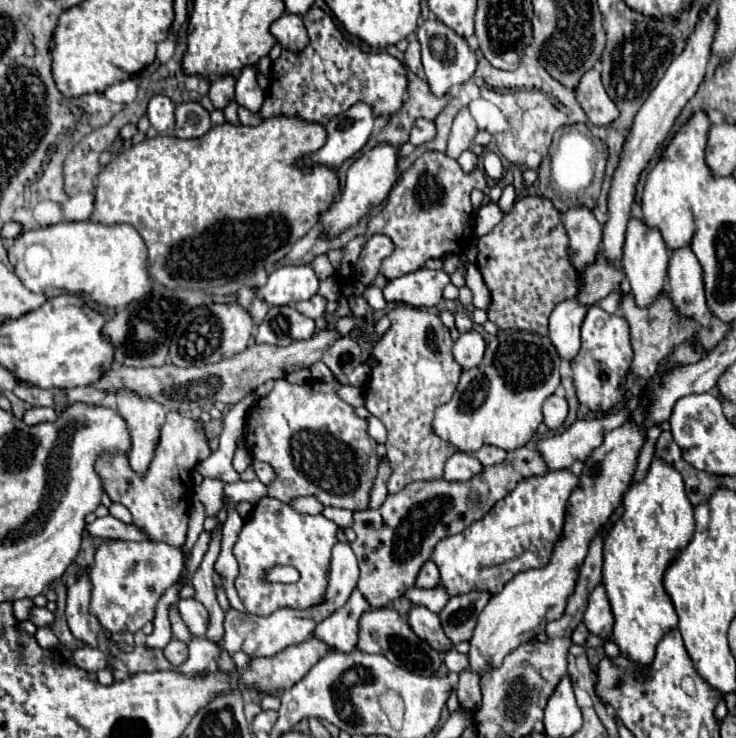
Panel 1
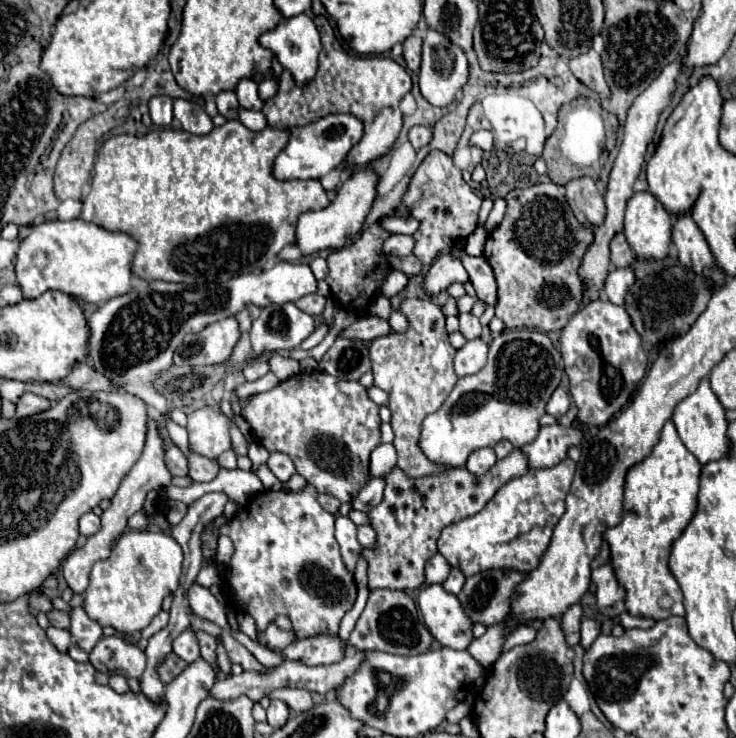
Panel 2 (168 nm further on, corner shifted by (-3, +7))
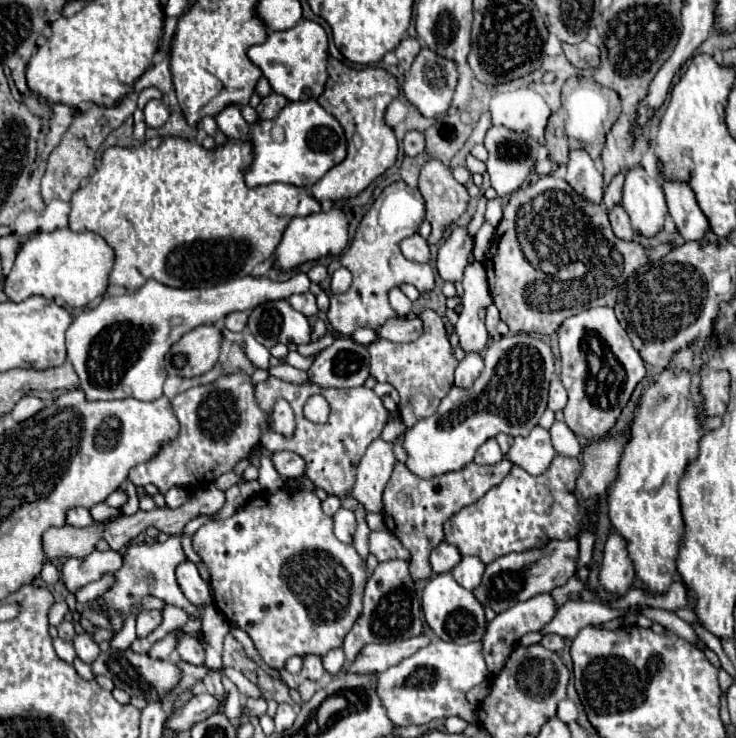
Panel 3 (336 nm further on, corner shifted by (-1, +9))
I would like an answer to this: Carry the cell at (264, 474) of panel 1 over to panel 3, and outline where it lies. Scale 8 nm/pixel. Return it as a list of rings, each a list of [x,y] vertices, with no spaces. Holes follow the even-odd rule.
[[[274,452],[270,460],[272,460],[276,472],[278,472],[284,480],[288,480],[288,478],[298,478],[298,476],[302,476],[304,470],[306,470],[304,460],[302,460],[298,454],[294,454],[294,452]]]

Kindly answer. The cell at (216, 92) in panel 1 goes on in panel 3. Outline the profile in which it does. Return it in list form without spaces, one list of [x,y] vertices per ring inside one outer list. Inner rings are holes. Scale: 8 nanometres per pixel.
[[[230,104],[224,110],[220,110],[216,114],[216,124],[228,138],[234,138],[234,140],[244,140],[250,132],[250,126],[240,114],[240,108],[236,104]]]

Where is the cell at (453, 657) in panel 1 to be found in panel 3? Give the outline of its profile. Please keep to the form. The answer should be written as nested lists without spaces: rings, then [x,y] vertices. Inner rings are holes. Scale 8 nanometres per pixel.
[[[538,594],[526,602],[518,602],[516,606],[508,608],[506,612],[500,612],[492,622],[488,622],[486,634],[482,638],[482,654],[484,654],[484,660],[488,664],[488,672],[498,674],[502,670],[502,664],[508,660],[510,652],[514,650],[514,646],[520,642],[520,638],[526,632],[542,630],[554,618],[554,614],[556,614],[556,604],[554,604],[552,596],[550,594]]]

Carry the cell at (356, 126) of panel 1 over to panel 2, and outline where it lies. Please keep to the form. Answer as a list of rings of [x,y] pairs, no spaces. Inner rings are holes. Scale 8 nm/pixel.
[[[328,114],[312,124],[290,128],[288,144],[276,156],[272,174],[276,180],[320,180],[330,170],[342,166],[352,146],[360,142],[362,132],[362,122],[350,114]]]

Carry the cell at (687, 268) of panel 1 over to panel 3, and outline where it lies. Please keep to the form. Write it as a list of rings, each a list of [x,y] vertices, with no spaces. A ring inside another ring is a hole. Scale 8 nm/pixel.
[[[666,182],[664,184],[664,194],[666,194],[666,204],[668,212],[680,232],[680,236],[686,242],[700,242],[706,238],[710,226],[702,210],[698,208],[694,200],[694,192],[690,184],[682,182]]]

